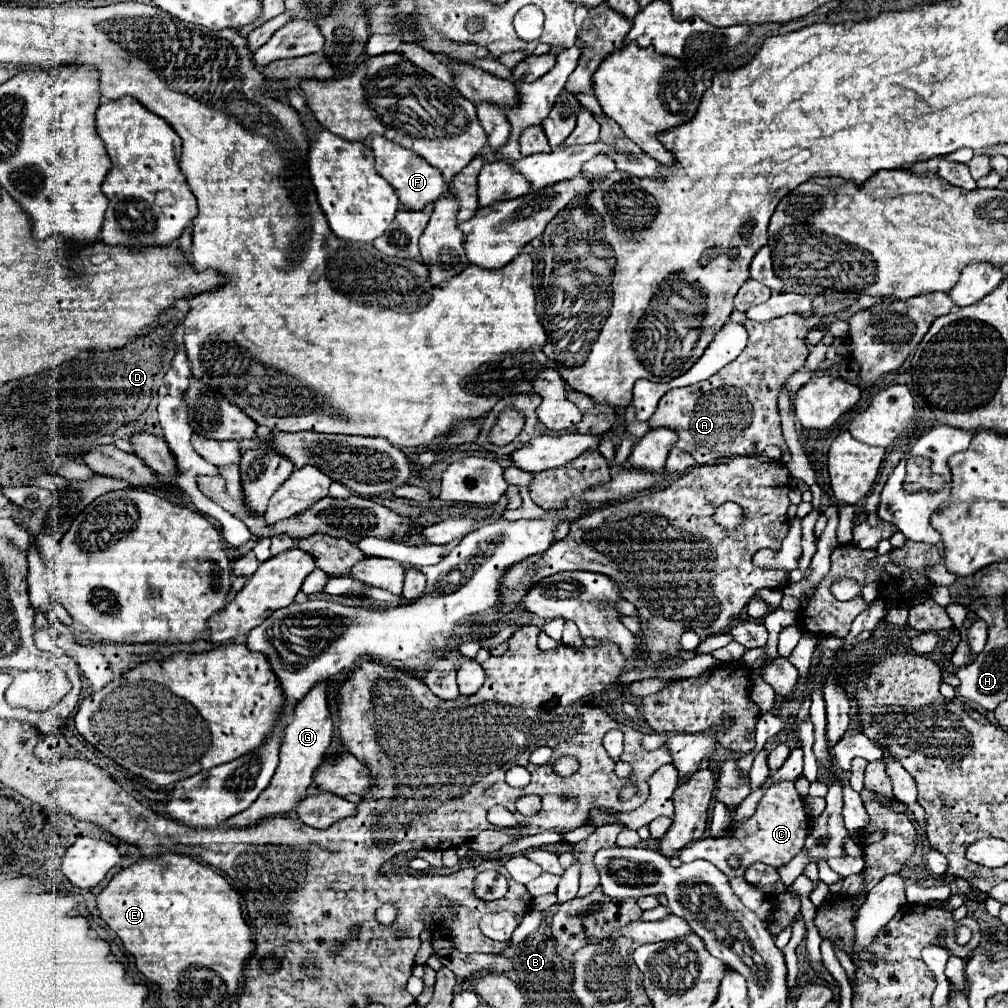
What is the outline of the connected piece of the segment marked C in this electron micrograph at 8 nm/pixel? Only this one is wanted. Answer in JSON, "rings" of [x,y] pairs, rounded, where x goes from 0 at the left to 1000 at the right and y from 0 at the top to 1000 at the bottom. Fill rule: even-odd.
{"rings":[[[767,776],[757,786],[747,812],[729,815],[727,819],[723,819],[719,829],[697,831],[697,833],[682,839],[680,843],[676,843],[674,853],[677,856],[685,856],[691,852],[701,853],[725,872],[737,869],[739,863],[749,855],[757,855],[767,861],[779,859],[789,847],[795,845],[801,825],[803,825],[803,810],[797,802],[797,792],[789,784],[789,778],[787,776]],[[725,847],[731,847],[735,851],[735,859],[731,862],[726,862],[722,857],[721,851]]]}

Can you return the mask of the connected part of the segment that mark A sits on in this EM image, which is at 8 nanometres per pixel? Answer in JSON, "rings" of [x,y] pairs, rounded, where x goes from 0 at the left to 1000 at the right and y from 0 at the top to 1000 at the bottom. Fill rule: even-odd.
{"rings":[[[807,310],[803,313],[781,312],[759,321],[741,317],[741,345],[705,375],[658,391],[650,411],[644,417],[646,425],[668,425],[674,431],[672,442],[684,448],[691,460],[705,460],[709,456],[729,452],[751,452],[763,440],[777,448],[777,458],[783,458],[785,448],[777,446],[779,437],[775,431],[771,391],[775,381],[789,367],[793,367],[801,355],[801,329],[816,323],[820,323],[818,313]],[[761,355],[765,355],[765,361]]]}

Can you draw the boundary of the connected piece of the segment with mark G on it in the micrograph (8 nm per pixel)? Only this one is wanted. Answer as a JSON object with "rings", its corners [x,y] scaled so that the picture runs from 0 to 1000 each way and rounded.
{"rings":[[[318,677],[313,683],[309,683],[307,688],[295,698],[295,702],[291,706],[291,714],[281,726],[279,756],[269,774],[269,782],[265,782],[265,786],[261,786],[261,790],[257,790],[257,794],[253,794],[253,798],[245,806],[239,806],[237,810],[225,813],[225,819],[247,821],[247,819],[257,817],[257,813],[287,808],[305,790],[305,782],[311,776],[311,768],[313,768],[314,760],[318,758],[318,754],[328,738],[328,728],[330,728],[330,716],[328,716],[322,688],[324,688],[324,677]]]}

